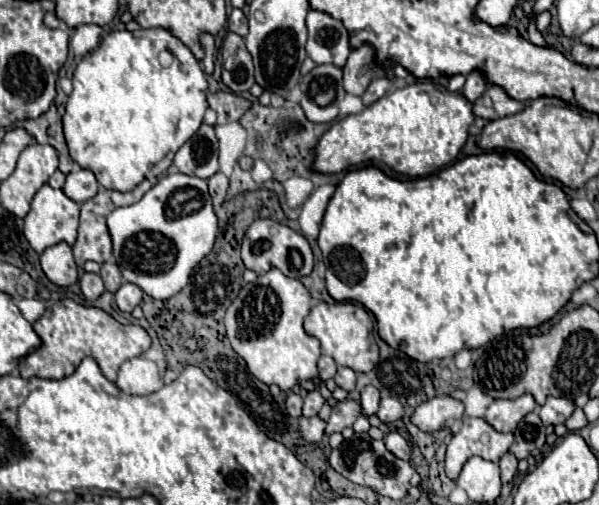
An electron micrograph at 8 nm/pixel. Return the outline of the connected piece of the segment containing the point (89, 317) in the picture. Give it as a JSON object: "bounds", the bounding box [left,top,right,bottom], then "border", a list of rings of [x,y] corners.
{"bounds":[18,298,152,382],"border":[[[68,298],[46,308],[40,320],[36,320],[32,326],[34,332],[40,336],[42,346],[34,354],[28,354],[26,358],[20,360],[18,369],[22,378],[36,376],[48,380],[62,380],[78,368],[82,358],[90,356],[98,362],[102,374],[110,382],[116,382],[118,368],[126,360],[144,354],[152,344],[148,332],[142,326],[134,326],[134,324],[124,326],[100,308],[82,306]]]}

